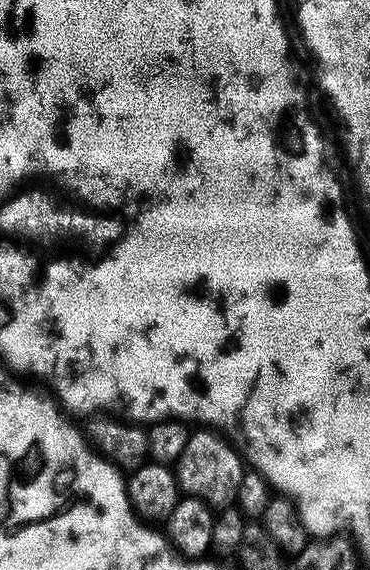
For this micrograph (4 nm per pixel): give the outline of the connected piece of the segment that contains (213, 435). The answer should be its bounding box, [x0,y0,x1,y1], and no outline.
[173,428,245,508]

